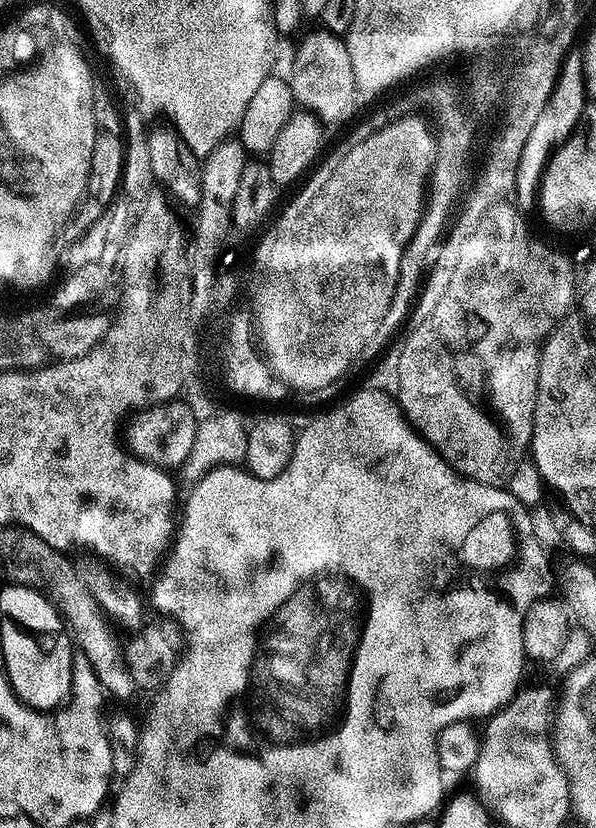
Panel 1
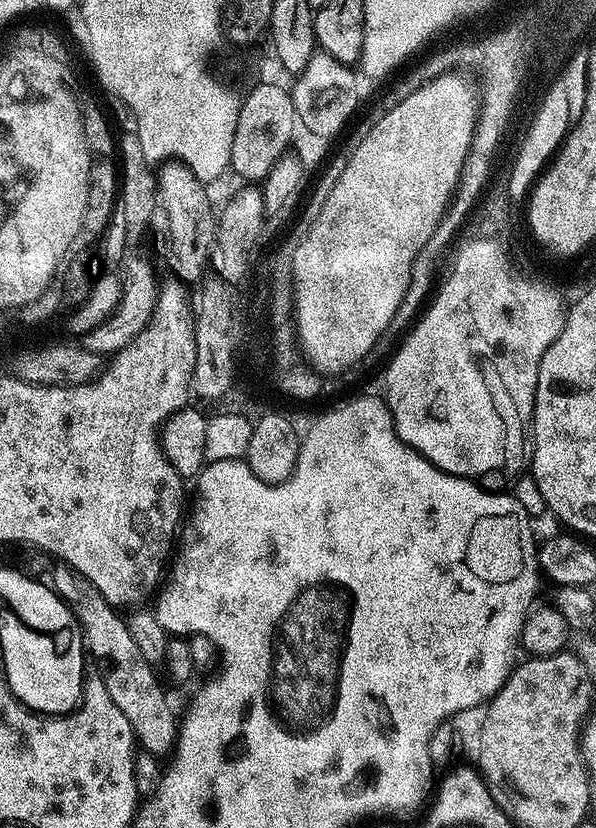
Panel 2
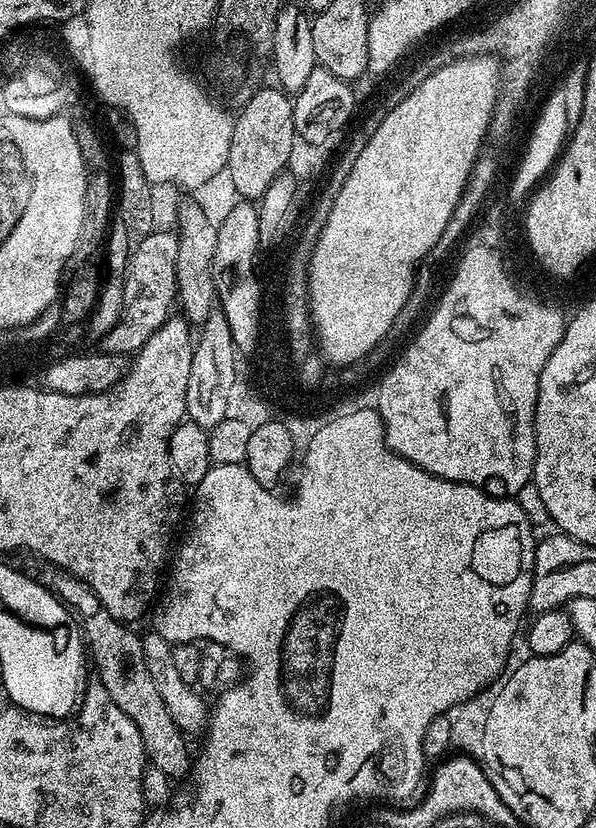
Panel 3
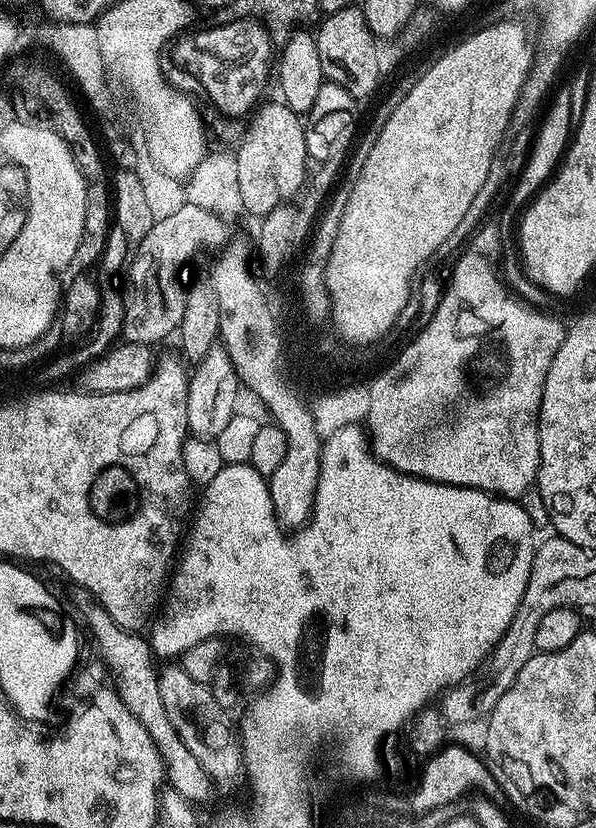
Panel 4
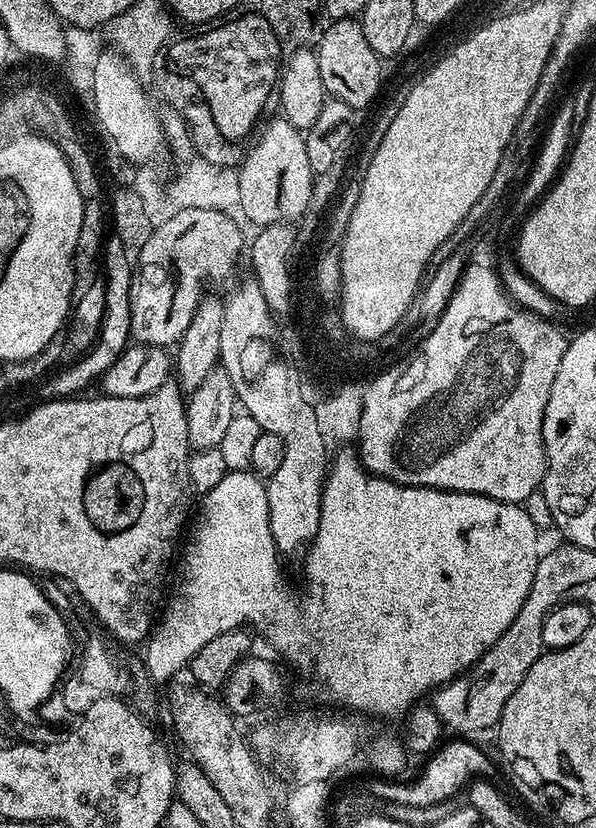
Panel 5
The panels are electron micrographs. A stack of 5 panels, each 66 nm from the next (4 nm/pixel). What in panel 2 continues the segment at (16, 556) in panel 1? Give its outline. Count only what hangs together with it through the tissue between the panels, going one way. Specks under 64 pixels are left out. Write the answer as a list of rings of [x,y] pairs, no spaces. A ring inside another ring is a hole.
[[[67,566],[56,567],[60,568],[53,570],[50,587],[63,599],[79,622],[87,655],[96,659],[93,660],[94,667],[100,672],[102,682],[106,682],[106,691],[110,698],[114,698],[114,706],[126,714],[126,722],[130,722],[135,743],[152,756],[167,757],[178,735],[178,716],[168,709],[168,700],[152,673],[155,672],[153,665],[148,663],[142,650],[138,650],[134,638],[130,638],[127,619],[108,604],[106,598],[102,598],[100,591],[89,580],[74,575]]]

